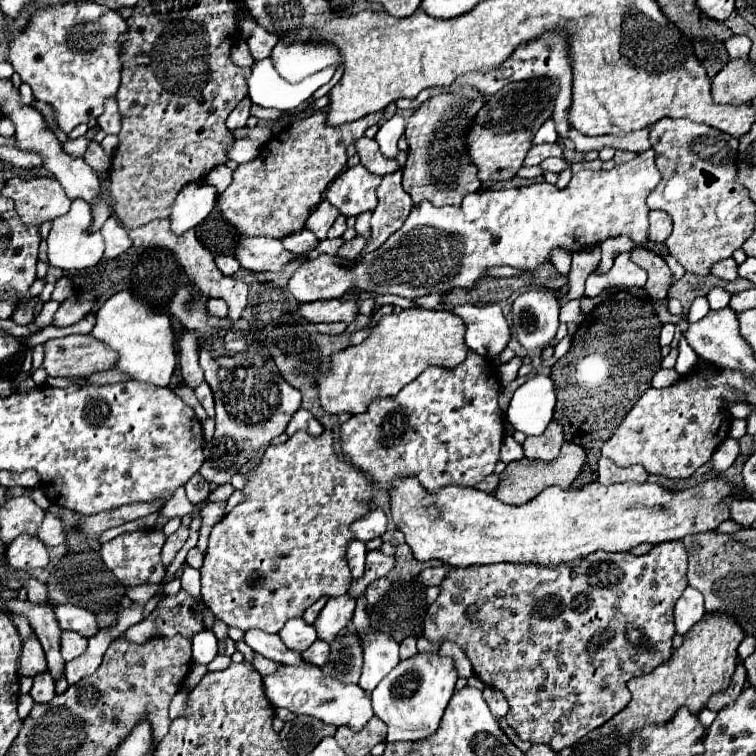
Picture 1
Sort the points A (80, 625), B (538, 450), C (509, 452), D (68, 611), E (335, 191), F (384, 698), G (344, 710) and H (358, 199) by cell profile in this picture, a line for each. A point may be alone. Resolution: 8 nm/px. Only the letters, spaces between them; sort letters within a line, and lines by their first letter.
A D
B
C
E H
F
G

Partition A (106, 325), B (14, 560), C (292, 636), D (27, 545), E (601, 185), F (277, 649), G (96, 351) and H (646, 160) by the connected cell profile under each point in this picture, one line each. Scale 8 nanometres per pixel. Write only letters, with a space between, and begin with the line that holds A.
A
B D
C
E H
F
G

